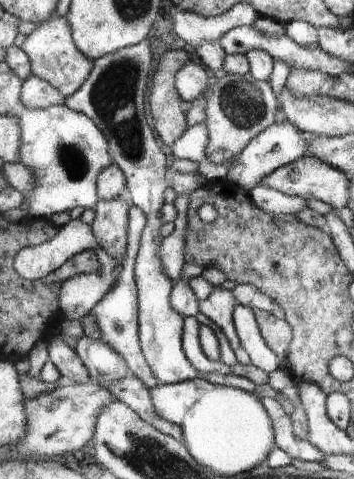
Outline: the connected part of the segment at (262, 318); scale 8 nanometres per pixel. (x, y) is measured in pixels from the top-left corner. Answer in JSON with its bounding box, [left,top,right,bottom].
[252,310,292,379]

